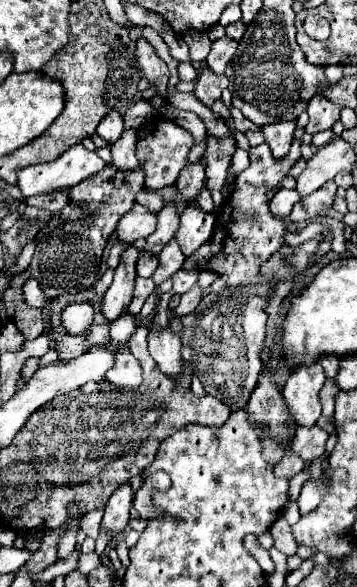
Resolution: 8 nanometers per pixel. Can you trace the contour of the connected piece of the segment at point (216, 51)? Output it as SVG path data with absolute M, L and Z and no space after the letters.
M222 36L220 40L216 40L216 42L212 44L212 52L210 52L208 58L206 58L208 66L210 66L216 74L224 74L226 64L228 64L230 58L234 56L236 48L238 48L238 42L236 42L236 40L232 40L232 38L228 38L228 36Z

